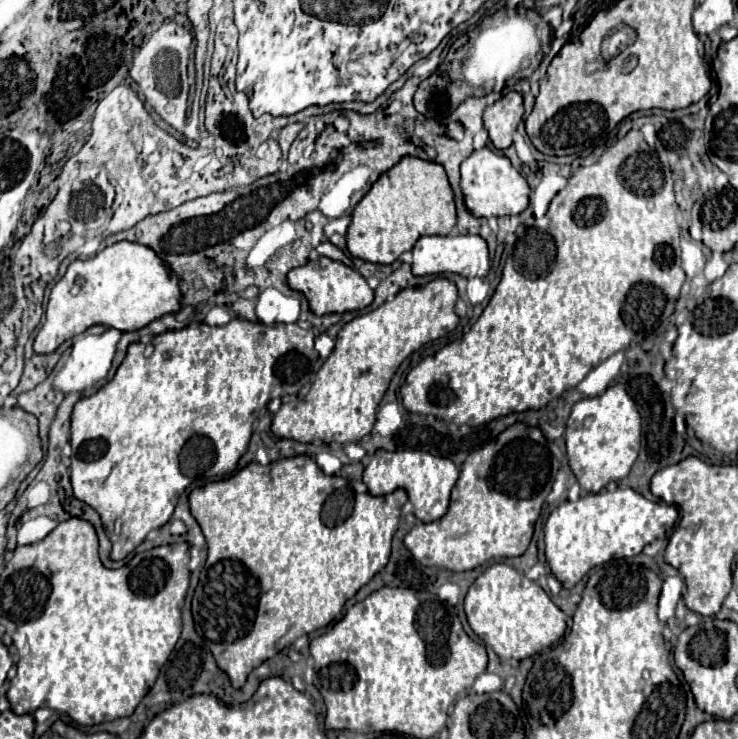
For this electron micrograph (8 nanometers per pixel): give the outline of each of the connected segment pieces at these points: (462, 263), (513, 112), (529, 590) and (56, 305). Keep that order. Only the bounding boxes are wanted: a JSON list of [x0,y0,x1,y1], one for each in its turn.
[[413,234,491,278],[483,92,523,150],[465,564,567,660],[33,240,179,354]]

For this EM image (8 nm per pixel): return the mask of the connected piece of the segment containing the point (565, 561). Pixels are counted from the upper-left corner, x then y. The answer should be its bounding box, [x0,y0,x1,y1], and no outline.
[545,488,677,588]

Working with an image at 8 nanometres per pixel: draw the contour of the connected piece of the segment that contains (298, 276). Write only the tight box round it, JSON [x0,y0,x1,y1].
[289,256,373,316]

